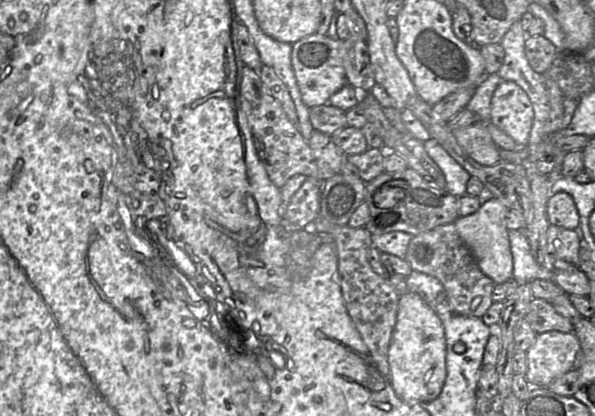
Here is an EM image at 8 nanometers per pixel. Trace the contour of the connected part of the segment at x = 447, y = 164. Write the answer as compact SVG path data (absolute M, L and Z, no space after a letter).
M430 138L423 144L445 176L446 191L458 198L466 195L467 182L471 175L435 139Z

